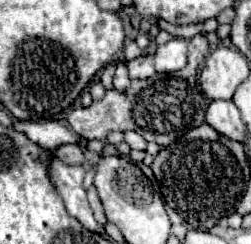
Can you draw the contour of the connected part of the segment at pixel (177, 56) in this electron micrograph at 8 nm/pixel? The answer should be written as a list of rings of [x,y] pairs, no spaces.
[[[170,39],[168,43],[156,49],[156,71],[158,73],[174,73],[186,67],[188,45],[184,39]]]

